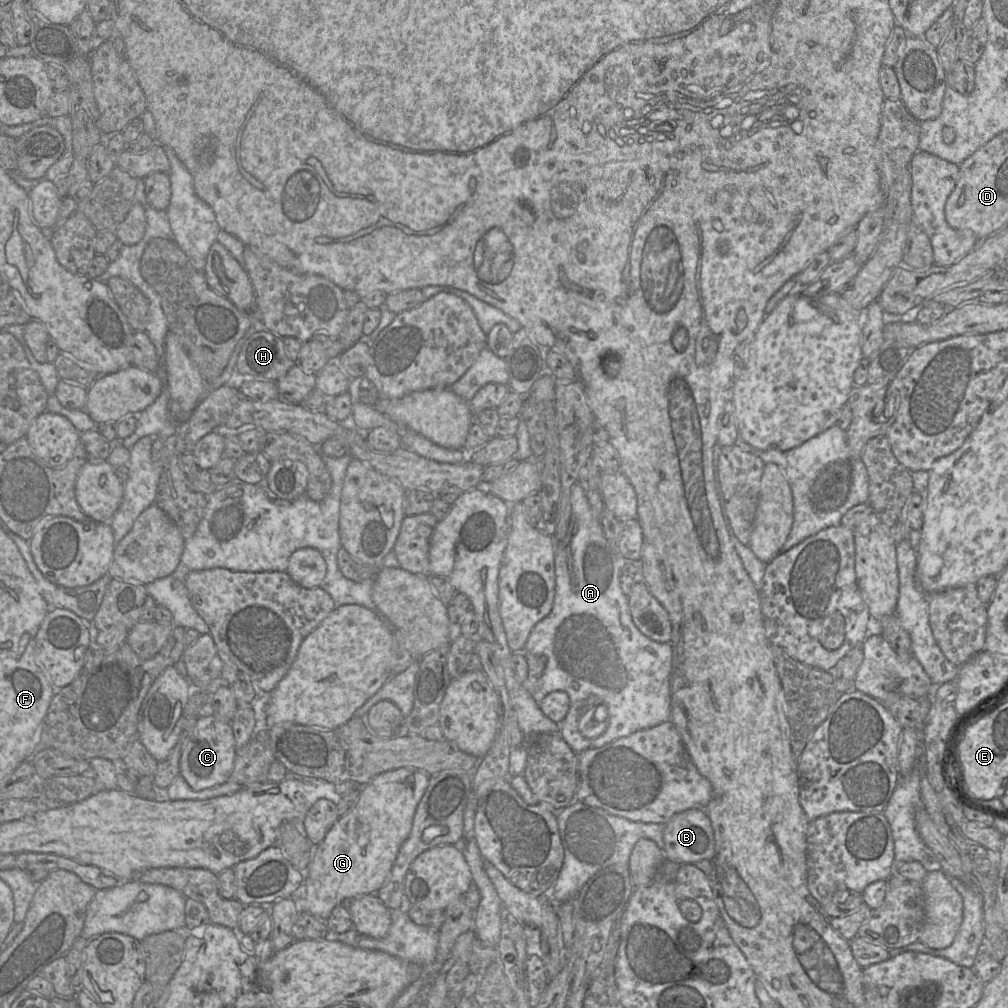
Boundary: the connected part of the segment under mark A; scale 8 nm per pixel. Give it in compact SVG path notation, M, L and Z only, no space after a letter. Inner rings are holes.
M575 483L571 490L571 518L568 527L567 534L565 538L559 542L555 542L555 557L554 557L554 568L555 568L555 597L554 603L550 613L539 621L531 630L530 635L527 639L525 648L520 651L528 664L528 677L522 683L523 686L532 695L535 702L539 705L542 700L549 693L554 691L565 691L570 699L569 711L564 718L564 720L559 723L559 733L565 742L571 747L571 749L576 753L580 753L587 749L601 748L606 744L609 744L619 738L631 735L634 732L649 729L657 726L658 724L670 719L670 678L672 671L672 660L673 660L673 648L670 643L659 643L655 642L645 635L643 635L634 625L632 617L630 615L630 609L628 606L628 596L626 596L620 587L620 576L621 569L625 564L626 559L624 559L618 552L615 545L611 545L605 538L602 527L600 524L600 519L597 519L590 508L588 500L584 494L582 487ZM545 656L547 658L547 663L545 669L542 672L542 676L537 678L537 657ZM590 697L595 697L602 704L605 705L607 709L607 724L605 726L604 717L599 714L596 722L586 721L586 717L582 717L583 711L588 704L587 700Z

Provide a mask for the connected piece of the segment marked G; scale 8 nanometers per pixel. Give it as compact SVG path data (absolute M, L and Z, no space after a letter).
M416 767L388 770L375 776L367 784L362 784L356 805L346 815L338 818L318 845L308 867L301 871L307 887L307 895L301 901L301 911L307 911L326 921L334 907L344 899L376 894L387 881L400 846L410 834L416 808L428 784L429 774Z

